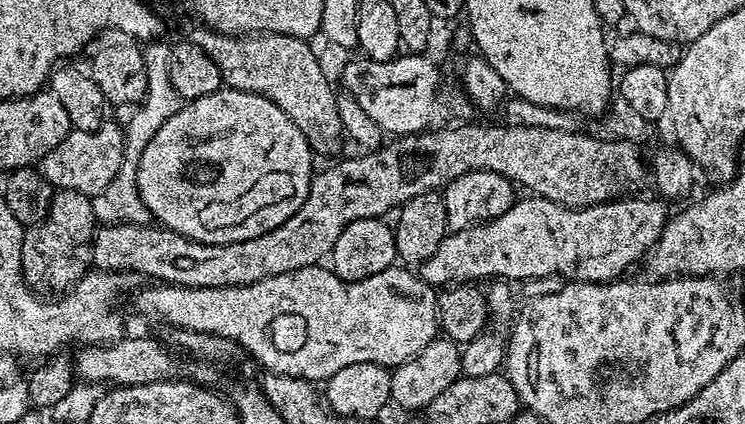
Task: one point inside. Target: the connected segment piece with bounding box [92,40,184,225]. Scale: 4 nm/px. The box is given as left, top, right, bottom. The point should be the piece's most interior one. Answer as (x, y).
(120, 202)

